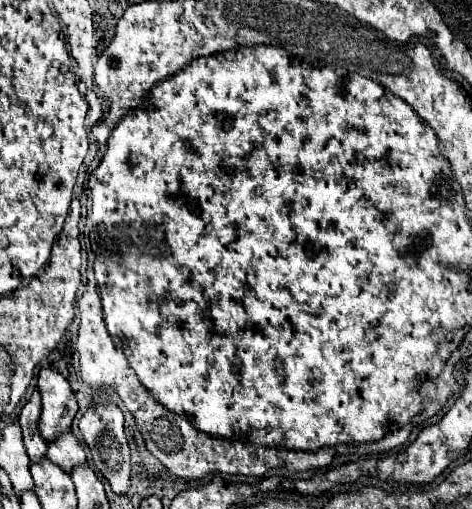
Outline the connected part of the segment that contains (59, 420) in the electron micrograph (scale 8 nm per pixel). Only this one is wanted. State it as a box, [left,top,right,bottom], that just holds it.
[37,368,77,438]

